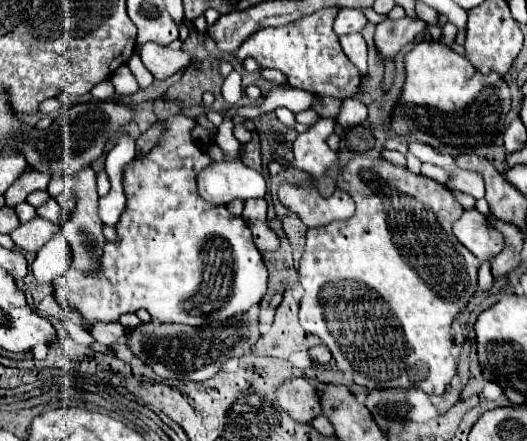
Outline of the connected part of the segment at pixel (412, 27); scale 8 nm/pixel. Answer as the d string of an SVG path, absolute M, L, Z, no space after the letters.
M383 19L375 29L375 49L381 61L395 61L395 55L401 51L403 45L411 43L421 31L425 23L421 19Z

